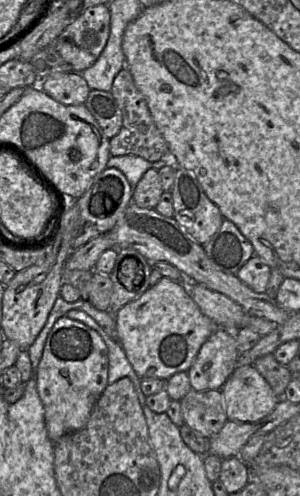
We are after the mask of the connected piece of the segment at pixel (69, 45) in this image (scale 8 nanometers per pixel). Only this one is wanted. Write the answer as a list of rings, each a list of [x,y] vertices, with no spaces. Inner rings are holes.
[[[101,4],[86,9],[49,46],[53,46],[74,72],[81,73],[100,56],[109,33],[110,11],[108,5]]]

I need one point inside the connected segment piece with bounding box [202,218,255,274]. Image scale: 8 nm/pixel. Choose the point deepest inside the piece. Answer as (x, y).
(228, 248)

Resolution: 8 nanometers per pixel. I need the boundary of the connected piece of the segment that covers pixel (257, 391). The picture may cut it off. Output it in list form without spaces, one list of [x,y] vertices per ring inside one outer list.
[[[237,365],[221,387],[229,420],[256,422],[269,415],[279,398],[254,365]]]

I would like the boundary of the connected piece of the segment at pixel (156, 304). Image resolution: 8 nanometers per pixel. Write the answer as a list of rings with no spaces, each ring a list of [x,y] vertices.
[[[162,276],[161,279],[153,286],[150,286],[142,296],[140,296],[138,299],[133,300],[127,304],[125,304],[122,308],[118,310],[118,312],[115,314],[116,317],[116,334],[118,336],[118,343],[123,348],[126,357],[130,364],[132,365],[135,373],[139,377],[139,379],[153,379],[153,378],[159,378],[162,380],[169,379],[173,374],[181,371],[188,371],[190,368],[194,358],[196,357],[201,345],[207,340],[207,338],[219,328],[219,326],[209,317],[204,315],[200,309],[198,308],[198,305],[194,302],[192,297],[189,295],[189,290],[186,285],[184,285],[182,282],[177,282],[174,280],[171,280],[170,278]]]

